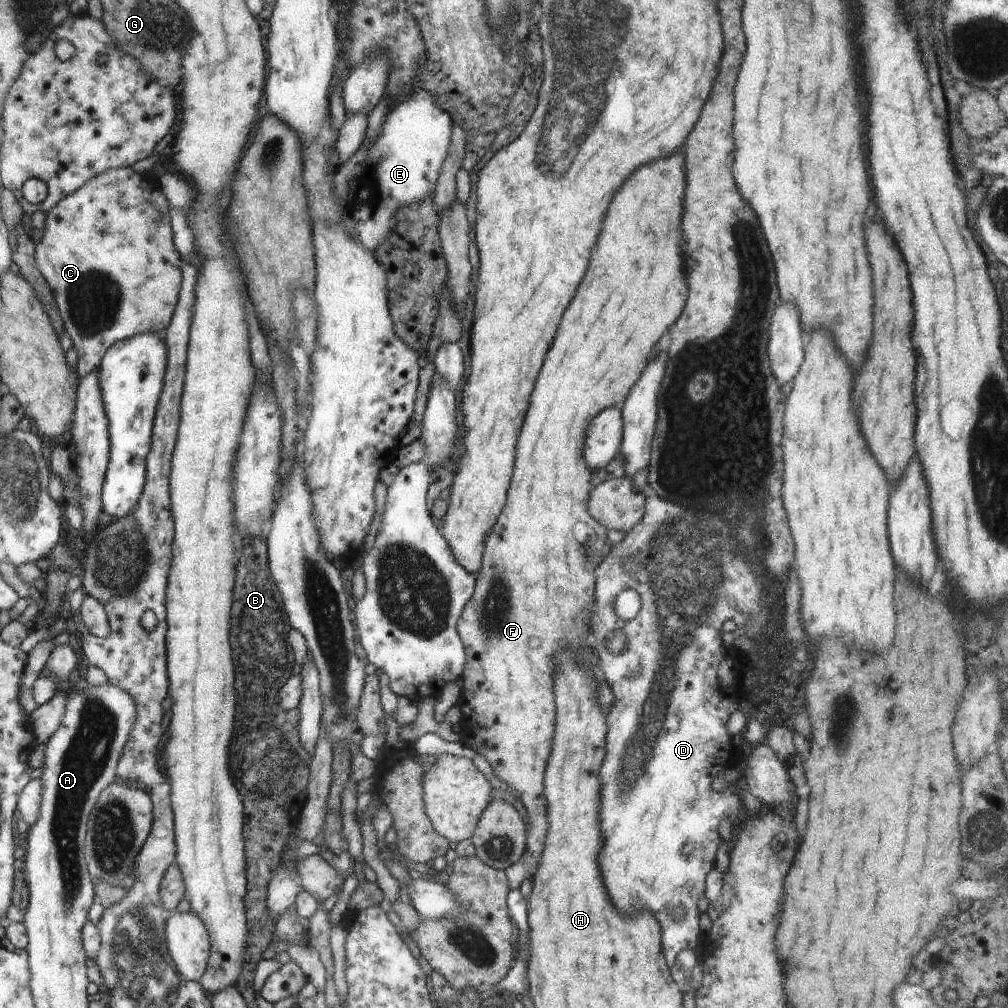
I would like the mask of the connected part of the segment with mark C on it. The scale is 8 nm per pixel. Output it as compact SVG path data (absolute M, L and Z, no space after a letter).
M115 168L95 176L90 182L83 184L74 194L68 195L66 199L63 199L62 202L46 213L43 237L38 244L35 244L35 259L41 275L52 289L60 318L63 320L64 331L68 332L68 336L73 342L73 348L78 357L76 372L81 380L92 371L98 370L103 356L119 340L131 339L136 335L146 333L158 333L160 330L168 328L172 320L181 289L183 262L173 243L173 228L171 227L168 199L164 196L160 183L153 179L150 173L136 173L132 168Z

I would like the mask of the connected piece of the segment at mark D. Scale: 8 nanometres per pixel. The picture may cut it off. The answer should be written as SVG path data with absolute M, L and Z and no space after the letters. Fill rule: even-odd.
M658 497L658 498L647 498L647 499L646 499L646 500L645 500L645 511L644 511L644 514L645 514L645 515L644 515L644 516L643 516L643 519L642 519L642 520L641 520L641 521L640 521L640 522L638 522L638 524L636 524L636 526L635 526L635 527L634 527L634 528L632 528L632 530L631 530L631 531L628 531L628 532L627 532L627 533L626 533L626 534L625 534L625 537L624 537L624 538L623 538L623 539L622 539L622 540L621 540L621 541L620 541L620 542L618 542L618 543L616 543L616 544L614 544L614 545L612 545L612 547L611 547L611 549L610 549L610 552L609 552L609 553L608 553L608 554L607 554L607 555L606 555L606 556L605 556L605 559L604 559L604 560L603 560L603 561L602 561L602 562L601 562L601 563L600 563L600 564L599 564L599 565L598 565L598 566L597 566L597 567L596 567L596 568L595 568L595 596L596 596L596 598L595 598L595 599L594 599L594 600L593 600L593 608L592 608L592 609L591 609L591 618L590 618L590 620L591 620L591 634L590 634L590 635L589 635L589 638L588 638L588 639L589 639L589 642L590 642L590 645L592 645L592 646L593 646L593 650L594 650L594 651L596 651L596 654L597 654L597 660L598 660L598 661L597 661L597 663L598 663L598 664L599 664L599 667L600 667L600 668L601 668L601 671L602 671L602 672L603 672L603 678L604 678L604 679L605 679L605 680L606 680L606 681L607 681L607 683L608 683L608 684L609 684L609 685L610 685L610 688L611 688L611 691L612 691L612 694L613 694L613 695L614 695L614 700L613 700L613 703L612 703L612 704L611 704L611 708L610 708L610 709L608 709L608 710L607 710L607 711L606 711L606 714L605 714L605 720L606 720L606 722L607 722L607 731L606 731L606 736L605 736L605 748L606 748L606 750L605 750L605 752L606 752L606 754L605 754L605 756L606 756L606 758L604 758L604 760L603 760L603 762L604 762L604 764L602 764L602 768L600 768L600 776L602 776L602 782L600 782L600 784L602 784L602 794L600 794L600 800L602 800L602 810L600 810L600 816L598 816L598 818L600 818L600 828L602 828L602 840L604 840L604 848L602 848L602 850L600 850L600 872L602 872L602 880L604 880L604 884L606 884L606 892L608 892L608 898L610 898L610 900L612 900L612 904L616 904L616 910L618 910L618 912L622 912L622 914L628 914L628 912L633 912L633 911L648 911L648 912L649 912L649 913L652 913L652 914L653 914L653 915L654 915L654 918L655 918L655 919L656 919L656 920L657 920L657 921L658 921L658 922L659 922L659 925L660 925L660 926L661 926L661 943L662 943L662 944L663 944L663 953L664 953L664 956L665 956L665 959L666 959L666 960L667 960L667 965L668 965L668 966L669 966L669 968L671 968L671 967L672 967L672 966L674 966L674 963L675 963L675 960L676 960L676 955L677 955L677 954L678 954L678 953L679 953L679 952L680 952L680 951L681 951L681 950L684 950L684 949L686 949L686 948L689 948L689 949L693 949L693 950L696 950L696 943L697 943L697 942L698 942L698 936L700 936L700 931L701 931L701 930L700 930L700 926L699 926L699 925L698 925L698 921L699 921L699 917L698 917L698 916L699 916L699 913L700 913L700 912L699 912L699 911L698 911L698 904L697 904L697 902L698 902L698 897L699 897L699 896L700 896L700 895L702 895L702 893L704 893L704 892L705 892L705 880L706 880L706 877L707 877L707 874L708 874L708 873L709 873L709 872L710 872L710 871L711 871L711 868L712 868L712 867L714 867L714 866L715 866L715 858L716 858L716 850L718 850L718 845L719 845L719 844L720 844L720 843L721 843L721 842L722 842L722 839L721 839L721 837L720 837L720 834L719 834L719 833L718 833L718 826L719 826L719 824L720 824L720 821L721 821L721 820L724 820L724 818L730 818L730 821L731 821L731 823L732 823L732 826L733 826L733 824L734 824L734 821L735 821L735 820L737 820L737 814L738 814L738 810L739 810L739 808L740 808L740 800L739 800L739 798L738 798L738 796L737 796L737 794L738 794L738 793L740 793L740 791L739 791L739 790L738 790L738 789L737 789L737 788L736 788L736 786L735 786L735 783L736 783L736 782L734 782L734 784L731 784L731 785L730 785L730 787L729 787L729 788L727 788L727 789L725 789L725 790L724 790L724 792L722 792L722 793L718 793L718 792L716 792L716 791L714 791L714 790L712 790L712 789L711 789L711 783L712 783L712 781L713 781L713 780L714 780L714 778L716 778L716 776L718 776L718 774L720 774L720 772L722 772L722 771L723 771L723 770L725 770L725 769L726 769L726 767L727 767L727 765L726 765L726 761L727 761L727 760L728 760L728 756L729 756L729 752L730 752L730 751L731 751L731 750L730 750L730 748L732 748L732 746L731 746L731 745L732 745L732 742L731 742L731 741L732 741L732 737L730 737L730 736L729 736L729 735L728 735L728 730L726 730L726 722L727 722L727 720L728 720L728 718L729 718L729 716L730 716L730 715L731 715L731 714L730 714L730 712L734 712L734 710L736 710L736 702L734 702L734 698L735 698L735 696L734 696L734 694L732 694L732 692L731 692L731 690L730 690L730 684L732 684L732 690L734 690L734 688L736 688L736 678L734 678L734 676L736 676L736 670L734 670L734 668L736 668L736 666L734 666L734 660L732 660L732 668L730 668L730 656L728 656L728 646L730 646L730 644L732 644L732 640L734 640L734 636L732 636L732 634L734 634L734 632L738 632L738 637L739 637L739 634L740 634L740 633L741 633L741 631L742 631L742 630L743 630L743 631L744 631L744 630L748 630L748 634L749 634L749 635L750 635L750 636L756 636L756 635L757 635L757 634L761 634L761 632L762 632L762 628L764 628L764 627L765 627L765 626L768 626L768 622L767 622L767 621L766 621L766 618L768 618L768 615L770 615L770 614L768 614L768 612L769 612L769 610L768 610L768 606L766 606L766 602L760 602L760 600L762 600L762 596L764 596L764 590L766 590L766 588L765 588L765 587L764 587L764 585L763 585L763 584L762 584L762 574L764 574L764 573L763 573L763 572L762 572L762 570L758 570L758 569L757 569L757 567L755 567L755 565L754 565L754 564L753 564L753 562L752 562L752 561L749 561L749 560L748 560L748 558L746 558L746 562L744 562L744 558L742 558L742 556L740 556L740 552L738 552L738 542L736 542L736 540L734 540L734 536L732 536L732 534L728 534L728 522L724 522L724 524L722 524L722 518L718 518L718 516L716 516L716 518L714 518L714 516L700 516L700 518L698 518L698 516L696 516L696 520L694 520L694 516L692 516L692 514L690 514L690 510L686 510L686 508L680 508L680 506L676 506L676 504L674 504L674 502L672 502L672 501L667 501L667 500L664 500L664 499L661 499L661 498L660 498L660 497ZM627 556L633 556L633 557L634 557L634 558L635 558L635 559L636 559L636 562L637 562L637 563L638 563L638 568L637 568L637 569L636 569L636 572L633 572L633 573L627 573L627 572L626 572L626 569L625 569L625 568L624 568L624 567L623 567L623 558L624 558L624 557L627 557ZM626 589L632 589L632 590L635 590L635 591L636 591L636 592L637 592L637 593L638 593L638 594L639 594L639 595L640 595L640 598L641 598L641 609L640 609L640 612L638 612L638 614L637 614L637 615L636 615L636 616L635 616L635 617L634 617L634 618L633 618L633 619L632 619L632 620L631 620L631 621L623 621L623 620L622 620L622 619L621 619L621 618L620 618L620 617L617 617L617 614L616 614L616 613L615 613L615 610L614 610L614 609L613 609L613 602L614 602L614 599L615 599L615 598L616 598L616 596L618 596L618 593L621 593L621 592L622 592L622 591L623 591L623 590L626 590ZM744 617L747 617L747 618L750 618L750 619L749 619L749 621L748 621L748 622L747 622L747 623L743 623L743 619L744 619ZM726 624L728 624L728 626L730 626L730 630L726 630L726 628L724 628L724 626L726 626ZM613 630L614 630L614 631L615 631L615 630L623 630L623 631L624 631L624 634L625 634L625 635L626 635L626 640L627 640L627 647L626 647L626 648L625 648L625 649L624 649L624 650L623 650L623 651L622 651L622 652L621 652L621 653L618 653L618 654L616 654L616 653L614 653L614 654L612 654L612 653L611 653L611 652L610 652L610 649L607 649L607 648L606 648L606 640L607 640L607 633L610 633L610 634L612 634L612 632L613 632ZM726 632L732 632L732 634L730 634L730 640L724 640L724 636L722 636L722 642L720 642L720 634L726 634ZM686 844L692 844L692 846L694 846L694 850L692 850L692 853L691 853L691 854L690 854L690 855L684 855L684 854L682 854L682 848L684 848L684 846L686 846ZM677 909L681 909L681 910L682 910L682 911L683 911L683 913L682 913L682 914L681 914L681 917L677 917L677 916L676 916L676 915L675 915L675 913L676 913L676 912L677 912Z

